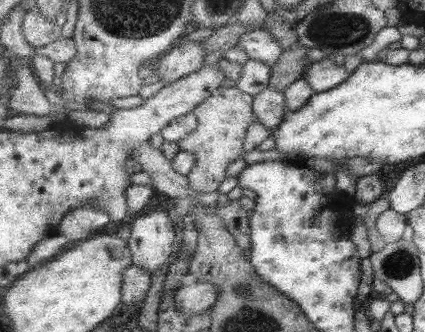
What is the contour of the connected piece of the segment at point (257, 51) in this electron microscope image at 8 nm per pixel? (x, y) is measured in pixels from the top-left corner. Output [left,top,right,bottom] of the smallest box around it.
[236,27,286,68]

